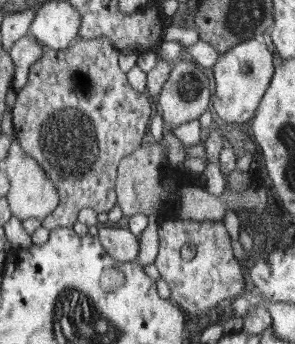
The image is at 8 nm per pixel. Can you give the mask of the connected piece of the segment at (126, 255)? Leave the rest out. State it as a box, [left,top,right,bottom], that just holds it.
[98,224,139,262]

